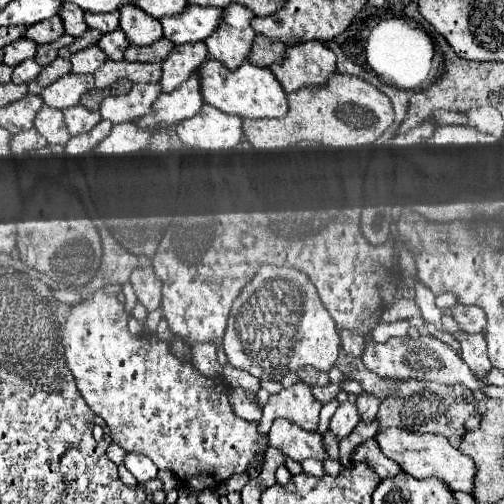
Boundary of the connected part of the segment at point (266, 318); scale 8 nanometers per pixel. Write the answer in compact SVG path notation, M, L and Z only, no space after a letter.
M265 266L255 274L255 278L243 288L243 292L233 302L229 324L223 338L223 348L231 366L247 370L259 380L269 378L281 382L281 378L287 372L297 372L305 366L313 366L317 370L329 372L339 356L339 334L335 322L331 320L329 312L325 310L323 302L317 296L315 286L303 272Z

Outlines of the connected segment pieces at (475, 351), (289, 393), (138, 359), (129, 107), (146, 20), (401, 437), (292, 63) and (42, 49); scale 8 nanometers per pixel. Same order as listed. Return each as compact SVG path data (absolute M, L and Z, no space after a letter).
M461 334L459 344L463 348L463 360L477 378L485 378L491 370L491 362L485 354L485 334Z
M297 382L291 388L283 388L279 394L273 394L263 406L261 430L267 432L275 418L287 418L303 430L317 432L321 404L311 394L311 388L305 382Z
M97 290L81 304L75 304L63 326L63 348L81 396L89 408L105 420L113 442L127 452L151 458L157 468L171 470L183 486L195 492L205 488L215 490L229 476L249 472L251 464L263 458L269 436L261 434L257 422L247 422L233 412L227 390L219 384L219 378L207 378L189 362L177 360L169 344L155 336L131 336L127 330L127 314L117 296L107 296L103 290Z
M135 84L125 96L109 96L101 102L101 116L113 124L137 120L149 114L153 102L161 94L161 84Z
M121 6L121 30L135 46L149 46L163 36L163 26L157 18L145 14L137 6Z
M387 428L377 434L377 442L379 442L381 450L385 452L385 456L395 460L411 476L415 476L415 478L433 478L435 476L435 478L443 480L443 484L451 492L473 490L473 474L475 474L473 460L469 456L461 454L457 448L453 448L445 436L415 434L415 432L407 432L401 428Z
M323 42L289 46L283 60L271 64L271 72L287 94L299 88L323 86L337 72L337 56Z
M63 34L59 40L55 40L55 42L51 42L51 44L37 46L35 62L37 62L37 64L41 64L41 66L49 66L49 64L51 64L51 62L57 58L59 50L61 50L63 46L69 46L69 44L73 44L73 42L75 42L75 38L73 38L73 36L69 36L69 34Z

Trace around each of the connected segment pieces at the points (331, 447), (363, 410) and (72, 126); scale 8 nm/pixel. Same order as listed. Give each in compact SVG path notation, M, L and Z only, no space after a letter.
M325 432L323 438L325 438L325 446L327 446L329 456L331 456L333 460L339 460L339 442L337 442L337 438L335 438L331 432Z
M363 392L363 394L357 398L357 410L359 410L359 416L361 416L363 422L371 422L371 420L377 416L379 400L377 400L373 394Z
M71 106L71 108L63 110L63 116L65 116L65 124L73 136L89 132L101 120L99 112L91 112L83 106Z

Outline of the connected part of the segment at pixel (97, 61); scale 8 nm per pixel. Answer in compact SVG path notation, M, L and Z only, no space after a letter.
M89 46L85 50L79 50L69 60L73 64L75 74L95 74L107 62L105 52L99 46Z

